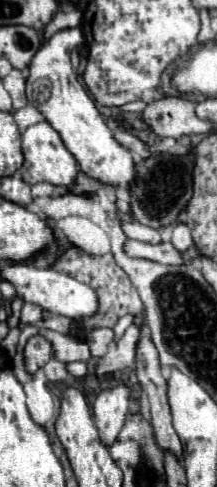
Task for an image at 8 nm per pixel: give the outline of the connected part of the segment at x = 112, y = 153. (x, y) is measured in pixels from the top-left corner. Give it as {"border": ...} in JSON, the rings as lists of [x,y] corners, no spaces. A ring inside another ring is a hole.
{"border":[[[65,29],[55,33],[43,47],[37,51],[29,65],[29,79],[27,79],[27,99],[33,107],[39,109],[39,113],[45,117],[45,121],[59,133],[65,147],[73,153],[83,173],[91,175],[93,179],[99,179],[101,183],[109,183],[113,187],[121,185],[125,189],[131,187],[135,177],[135,163],[131,153],[113,139],[111,129],[99,115],[95,101],[87,95],[83,85],[77,79],[75,69],[71,67],[71,49],[73,45],[84,43],[81,29]],[[37,85],[39,85],[39,99],[37,99]]]}

